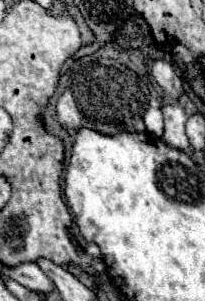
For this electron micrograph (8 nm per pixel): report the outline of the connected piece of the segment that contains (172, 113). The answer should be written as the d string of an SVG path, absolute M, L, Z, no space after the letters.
M163 105L161 107L163 117L165 117L165 133L163 133L163 141L175 149L187 151L189 139L185 135L185 121L187 121L187 113L183 111L183 107L179 105Z

